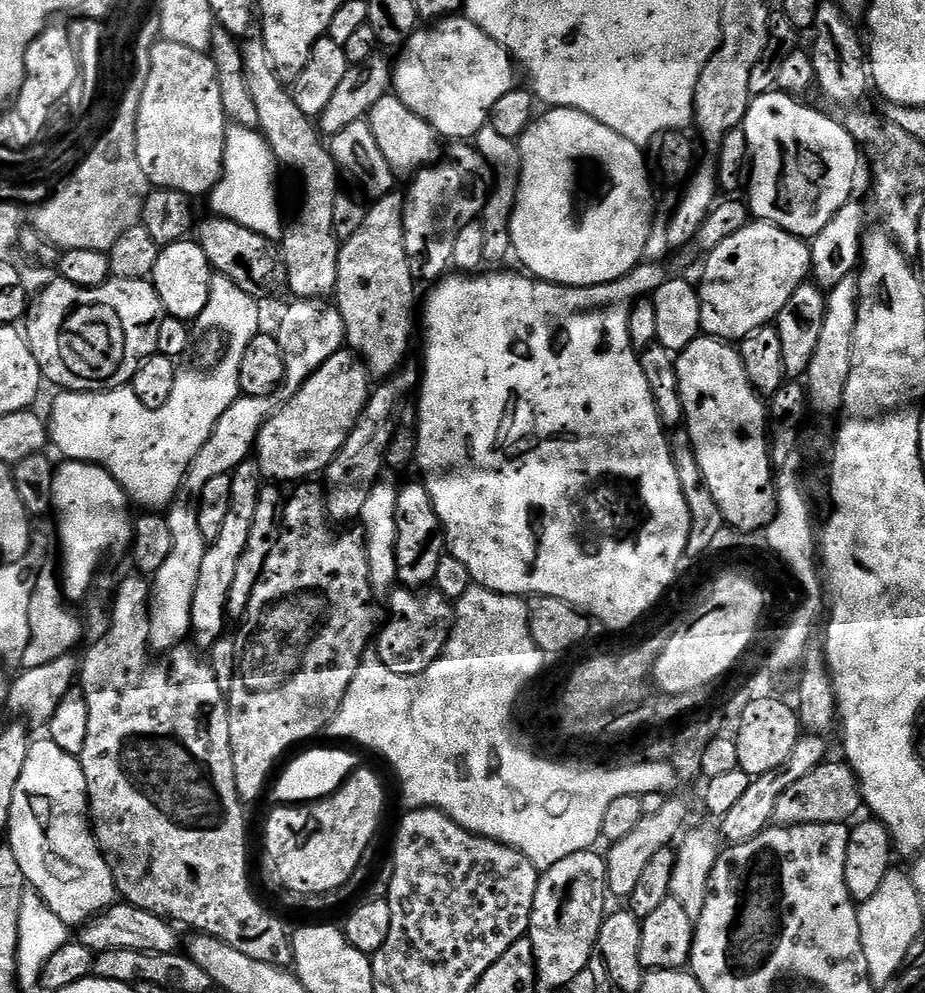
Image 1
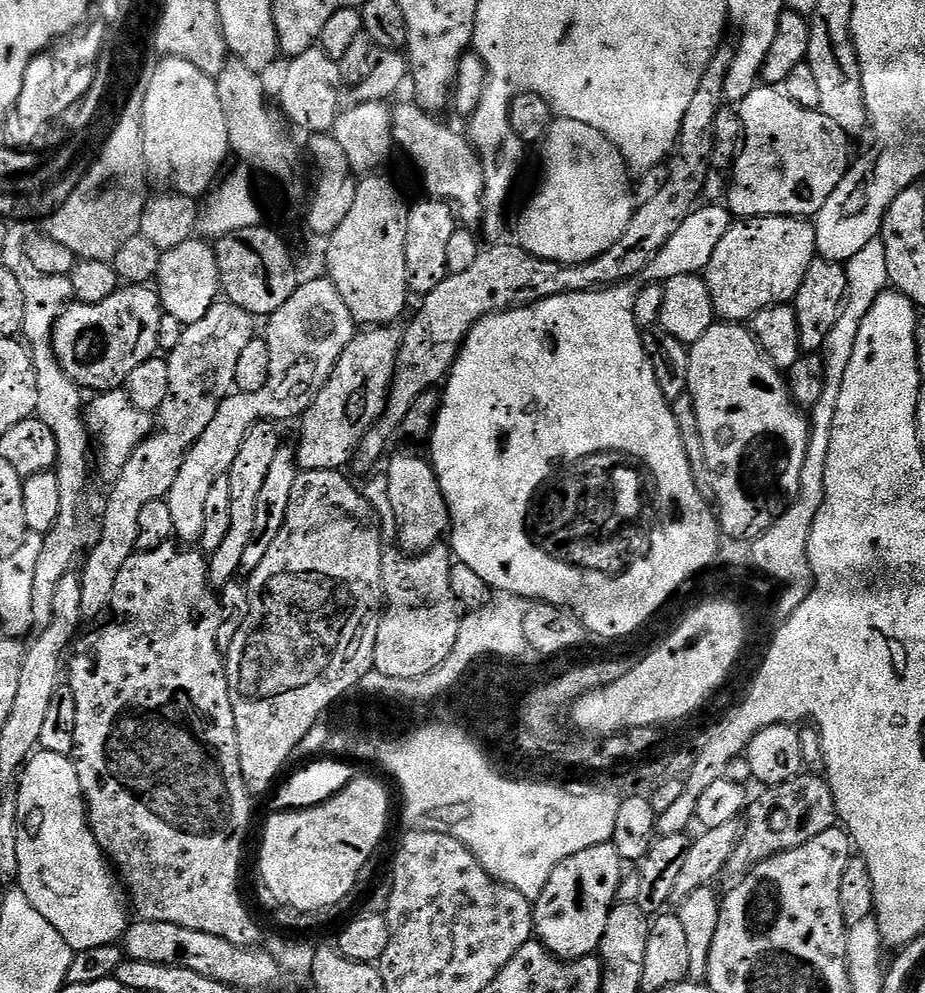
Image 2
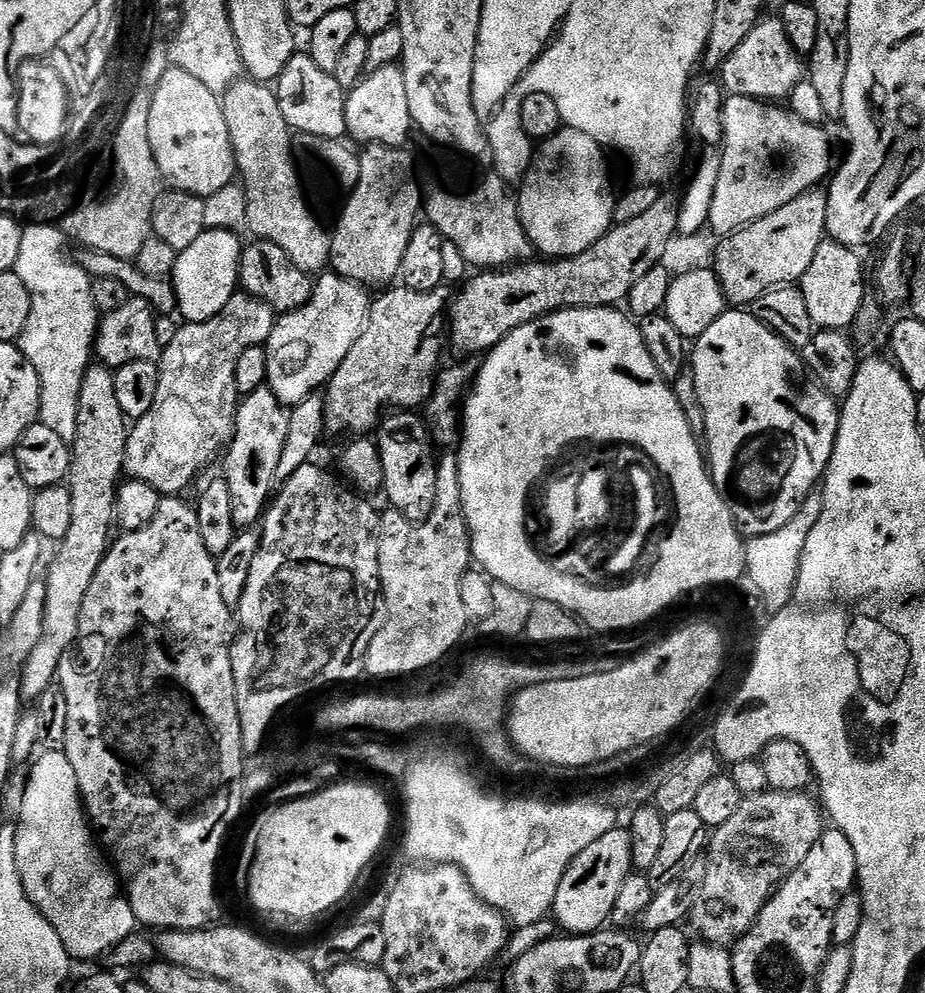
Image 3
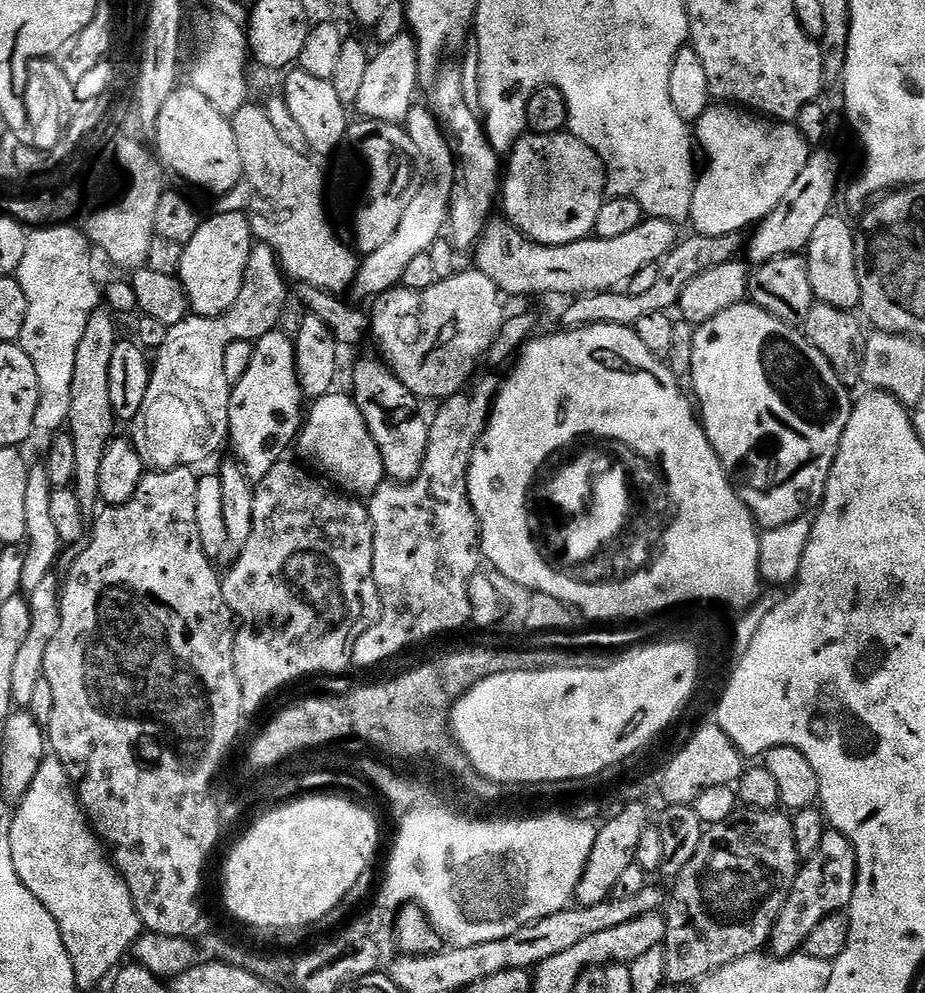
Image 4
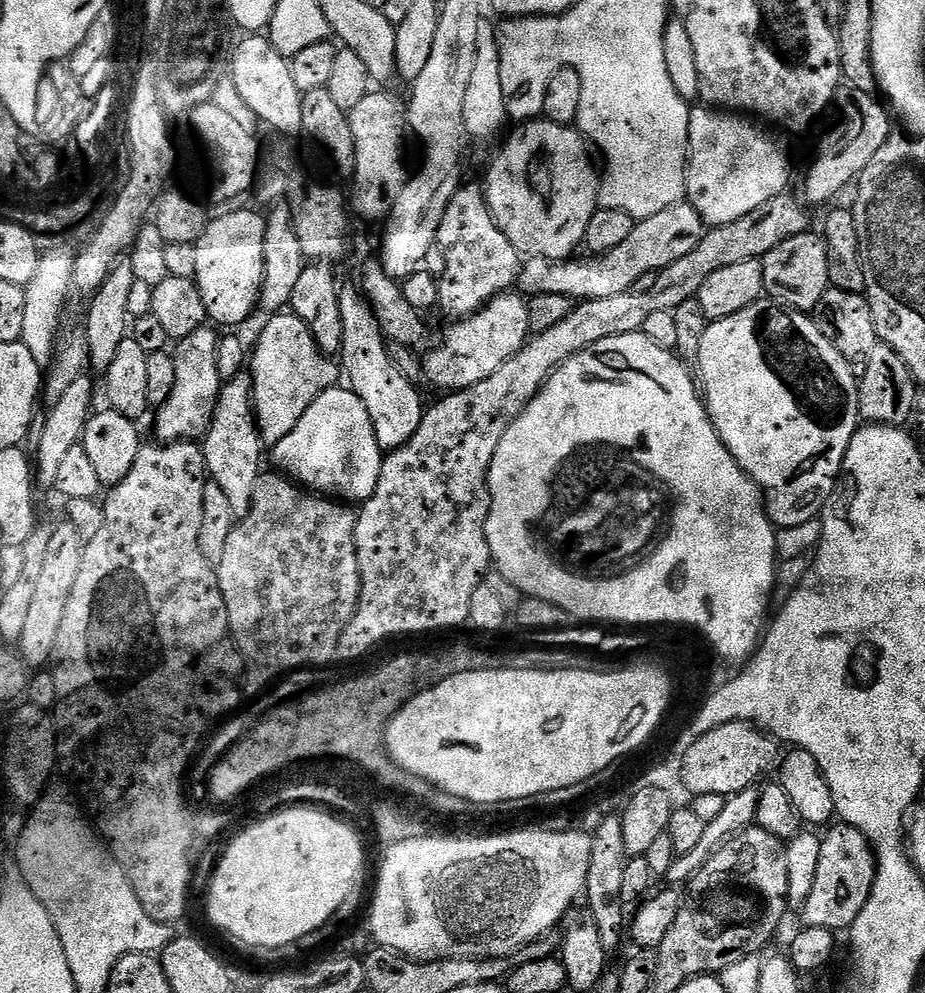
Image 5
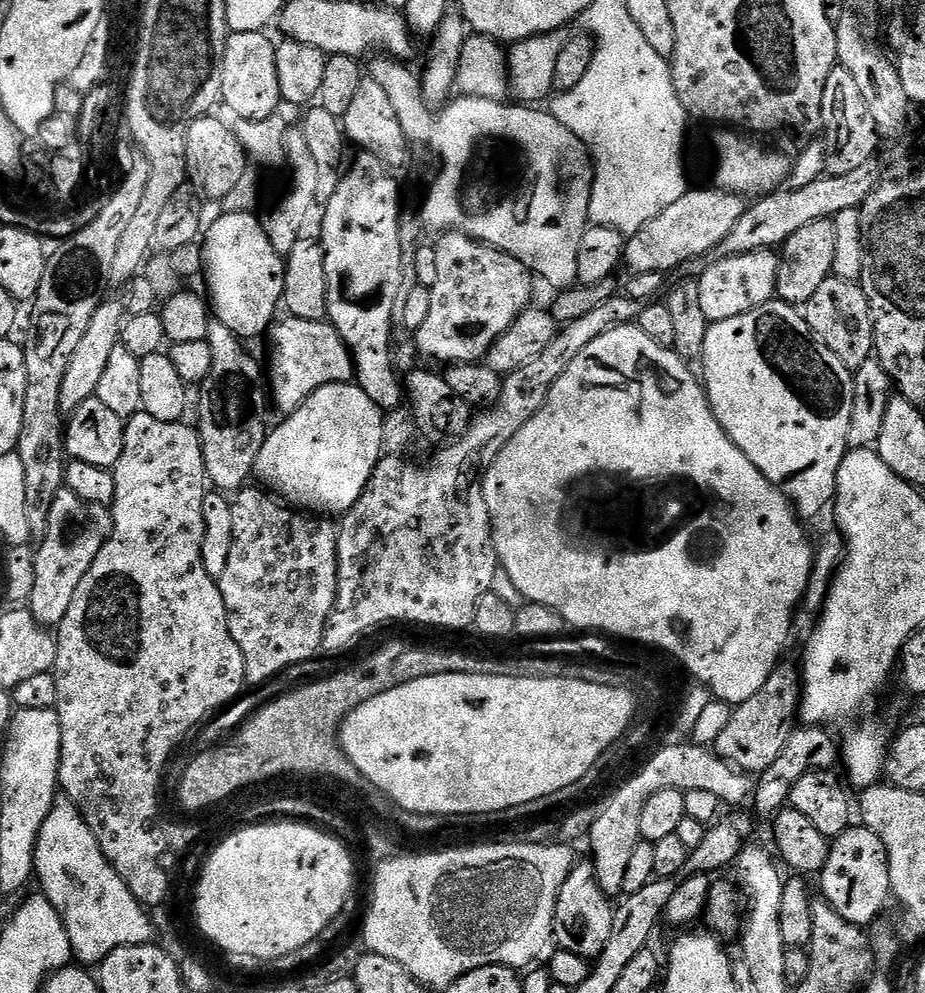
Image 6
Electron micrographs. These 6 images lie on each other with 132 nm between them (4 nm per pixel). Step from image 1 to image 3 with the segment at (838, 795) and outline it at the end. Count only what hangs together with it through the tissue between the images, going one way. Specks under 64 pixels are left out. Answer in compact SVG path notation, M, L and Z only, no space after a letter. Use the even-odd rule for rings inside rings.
M766 791L757 796L743 797L738 811L732 815L730 822L711 833L706 849L704 866L704 885L698 894L698 902L694 902L692 913L688 915L687 923L692 924L691 931L697 932L703 943L718 948L731 949L754 926L758 914L766 906L773 892L780 887L780 883L806 859L806 854L814 850L814 842L826 831L826 816L822 811L815 795L808 796L803 792L774 792Z

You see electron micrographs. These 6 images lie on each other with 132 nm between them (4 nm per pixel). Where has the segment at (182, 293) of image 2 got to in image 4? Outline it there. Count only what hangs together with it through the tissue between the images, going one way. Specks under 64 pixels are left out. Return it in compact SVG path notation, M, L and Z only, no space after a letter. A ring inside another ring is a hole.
M216 212L198 226L198 234L184 245L180 281L188 295L191 311L197 316L220 316L228 312L244 285L250 254L254 247L252 227L244 212Z

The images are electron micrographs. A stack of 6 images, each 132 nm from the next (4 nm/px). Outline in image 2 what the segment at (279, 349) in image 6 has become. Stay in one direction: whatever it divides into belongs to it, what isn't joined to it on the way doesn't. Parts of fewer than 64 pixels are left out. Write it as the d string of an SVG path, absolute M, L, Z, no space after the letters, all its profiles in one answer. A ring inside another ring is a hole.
M261 422L250 426L246 438L242 438L242 446L238 446L238 458L234 458L234 466L230 466L227 478L230 482L230 530L226 530L226 539L218 550L210 553L207 561L208 582L212 586L222 586L241 571L242 554L246 554L246 542L250 542L250 534L254 534L254 518L258 510L258 494L266 483L266 473L270 470L274 454L282 447L280 432L275 423Z

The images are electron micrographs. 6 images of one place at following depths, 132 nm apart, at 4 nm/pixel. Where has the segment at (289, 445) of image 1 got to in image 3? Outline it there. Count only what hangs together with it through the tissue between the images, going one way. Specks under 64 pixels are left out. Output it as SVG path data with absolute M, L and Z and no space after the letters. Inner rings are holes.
M392 286L381 291L377 300L375 297L371 301L368 321L358 342L350 346L350 354L342 358L338 370L326 385L324 427L329 433L368 434L371 428L373 431L379 425L385 410L416 410L428 403L436 374L442 367L440 359L444 352L446 356L446 313L450 308L450 292L448 296L446 289L448 288L441 286L423 292Z

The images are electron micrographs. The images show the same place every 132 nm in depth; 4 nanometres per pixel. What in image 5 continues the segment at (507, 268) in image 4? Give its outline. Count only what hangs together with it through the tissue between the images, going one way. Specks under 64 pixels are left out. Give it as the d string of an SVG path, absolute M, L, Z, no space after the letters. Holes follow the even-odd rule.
M681 202L662 210L662 214L654 214L654 218L646 218L636 223L634 230L622 242L622 246L614 246L614 250L601 254L592 254L589 260L538 260L528 258L523 261L518 288L529 297L545 292L551 296L569 296L573 302L593 300L594 298L611 298L614 294L630 292L634 282L645 274L662 271L666 266L678 262L685 254L690 254L698 242L702 242L706 225L695 212L691 204Z

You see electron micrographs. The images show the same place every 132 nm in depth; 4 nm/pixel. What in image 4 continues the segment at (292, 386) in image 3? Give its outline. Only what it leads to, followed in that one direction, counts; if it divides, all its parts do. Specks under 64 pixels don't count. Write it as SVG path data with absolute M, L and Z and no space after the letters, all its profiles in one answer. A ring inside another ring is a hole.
M412 107L406 121L406 131L412 148L420 155L420 161L417 159L414 164L415 187L405 203L402 222L398 222L398 230L394 230L390 242L386 242L386 246L376 252L367 253L360 263L356 280L350 289L351 295L356 295L360 300L371 301L383 292L397 287L410 262L418 258L418 254L429 253L436 240L441 239L446 232L456 177L456 158L452 154L448 137L436 122L436 117L427 107L420 107Z

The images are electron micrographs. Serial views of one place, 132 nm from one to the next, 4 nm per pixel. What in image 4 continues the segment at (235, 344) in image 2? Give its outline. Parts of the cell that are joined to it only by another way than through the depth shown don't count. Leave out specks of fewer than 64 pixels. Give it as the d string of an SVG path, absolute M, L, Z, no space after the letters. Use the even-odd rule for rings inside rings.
M253 247L246 278L234 306L220 316L197 316L189 314L178 326L168 329L166 342L155 353L151 365L150 386L146 386L146 399L142 410L130 421L130 439L138 450L145 469L165 472L171 468L192 468L203 460L208 460L228 440L230 422L230 398L232 385L226 382L226 370L222 366L226 355L226 346L239 340L261 340L268 332L277 331L280 319L284 316L284 307L288 304L288 284L284 269L278 266L278 260L267 247Z

